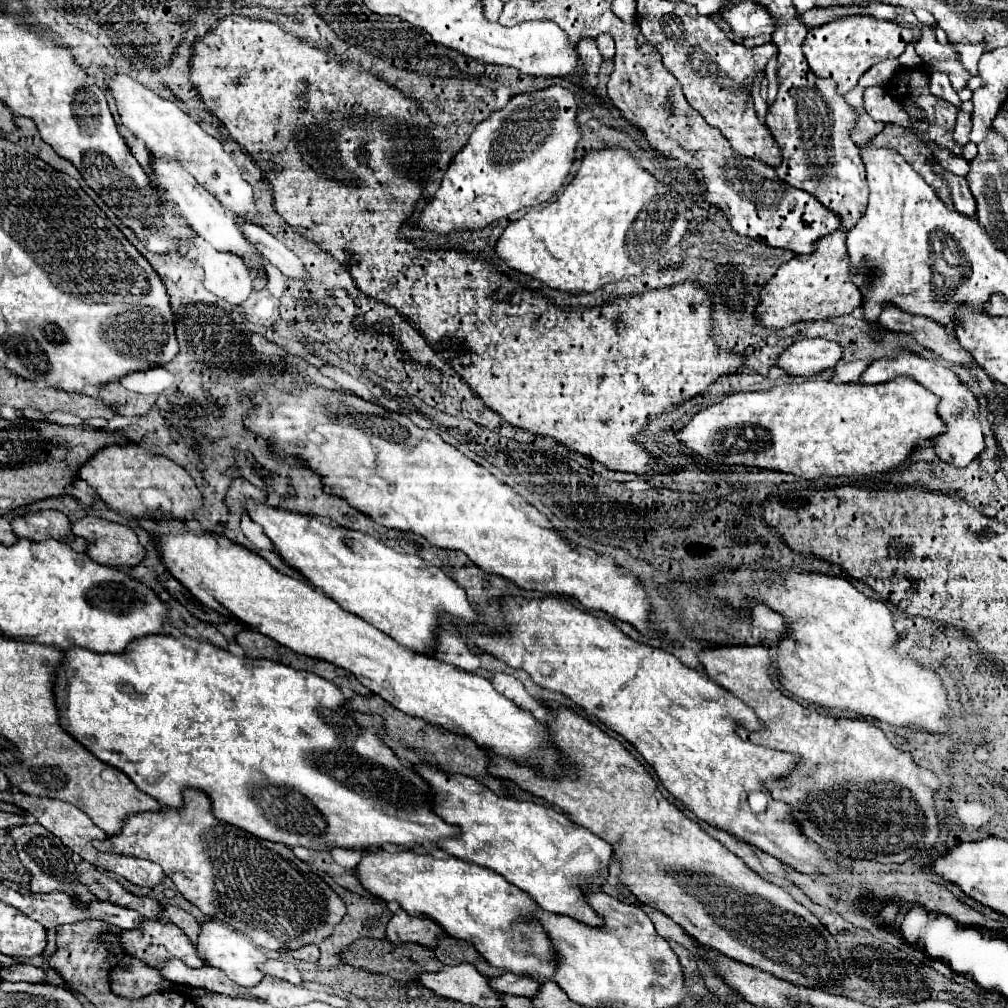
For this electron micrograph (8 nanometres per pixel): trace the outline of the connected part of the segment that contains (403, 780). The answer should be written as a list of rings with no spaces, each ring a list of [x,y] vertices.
[[[153,634],[153,636],[137,638],[133,644],[127,646],[125,654],[97,654],[85,648],[67,650],[61,662],[61,670],[57,674],[55,694],[57,694],[57,708],[61,714],[61,726],[69,730],[69,734],[77,738],[99,760],[125,772],[141,792],[153,796],[163,806],[181,808],[183,792],[187,788],[197,788],[207,792],[207,796],[213,800],[213,814],[223,822],[239,826],[263,840],[281,842],[287,846],[327,850],[327,852],[333,848],[377,850],[383,848],[385,844],[395,844],[395,846],[409,846],[409,844],[419,846],[423,842],[435,844],[441,838],[451,838],[461,834],[459,826],[447,824],[443,822],[443,818],[435,814],[433,788],[415,772],[413,766],[403,764],[401,758],[393,750],[389,750],[389,746],[385,746],[385,742],[379,738],[381,718],[373,718],[369,714],[347,708],[345,704],[349,700],[341,692],[341,688],[337,688],[329,680],[321,680],[315,674],[293,670],[273,660],[253,660],[247,656],[233,656],[231,652],[211,646],[209,642]]]

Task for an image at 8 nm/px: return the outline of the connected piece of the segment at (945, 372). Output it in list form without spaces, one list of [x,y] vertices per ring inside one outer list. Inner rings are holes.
[[[899,348],[891,358],[879,358],[873,364],[869,364],[869,368],[861,376],[861,382],[879,384],[879,382],[891,380],[901,374],[917,378],[917,382],[921,382],[933,394],[941,396],[939,416],[945,420],[947,432],[935,438],[937,456],[943,462],[951,462],[955,466],[967,466],[973,458],[977,458],[985,448],[985,436],[983,436],[983,428],[981,428],[979,402],[977,402],[977,396],[971,392],[969,384],[961,382],[959,376],[951,368],[945,368],[939,360],[927,360],[927,358],[911,352],[909,348]]]

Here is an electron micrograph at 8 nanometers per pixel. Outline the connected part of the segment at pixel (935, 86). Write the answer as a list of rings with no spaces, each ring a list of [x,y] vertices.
[[[941,72],[931,74],[931,78],[929,78],[929,90],[931,90],[933,96],[943,98],[943,100],[951,102],[953,106],[961,106],[961,100],[959,100],[957,92],[953,90],[953,86],[951,86],[947,74],[941,74]]]

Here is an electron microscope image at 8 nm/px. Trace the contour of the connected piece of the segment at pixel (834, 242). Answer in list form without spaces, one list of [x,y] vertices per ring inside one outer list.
[[[835,230],[815,242],[815,250],[807,256],[795,256],[781,264],[777,274],[765,284],[761,292],[761,306],[757,318],[771,330],[785,328],[799,320],[819,320],[831,314],[851,314],[863,304],[863,294],[855,292],[853,266],[845,248],[845,232]]]

